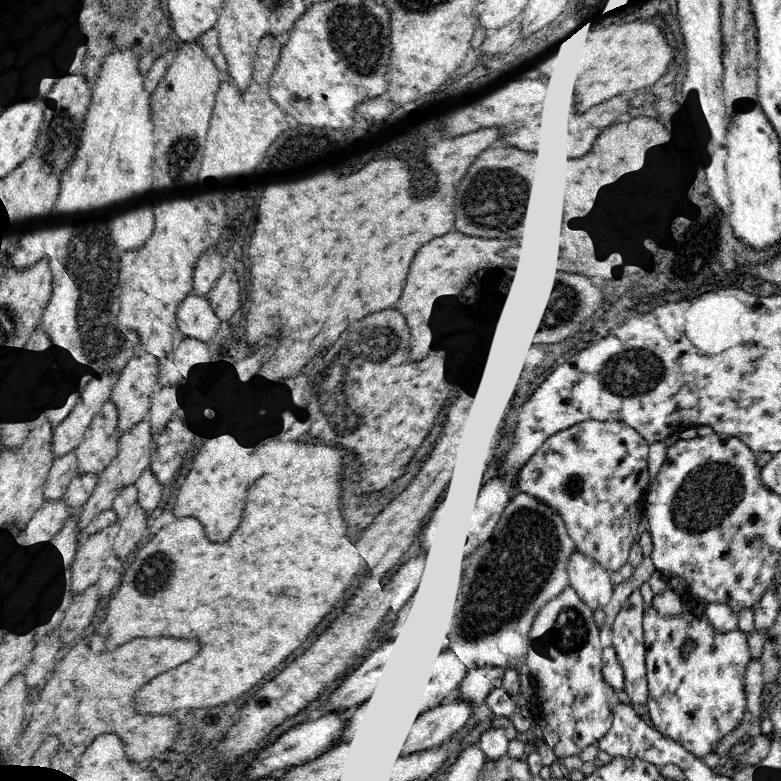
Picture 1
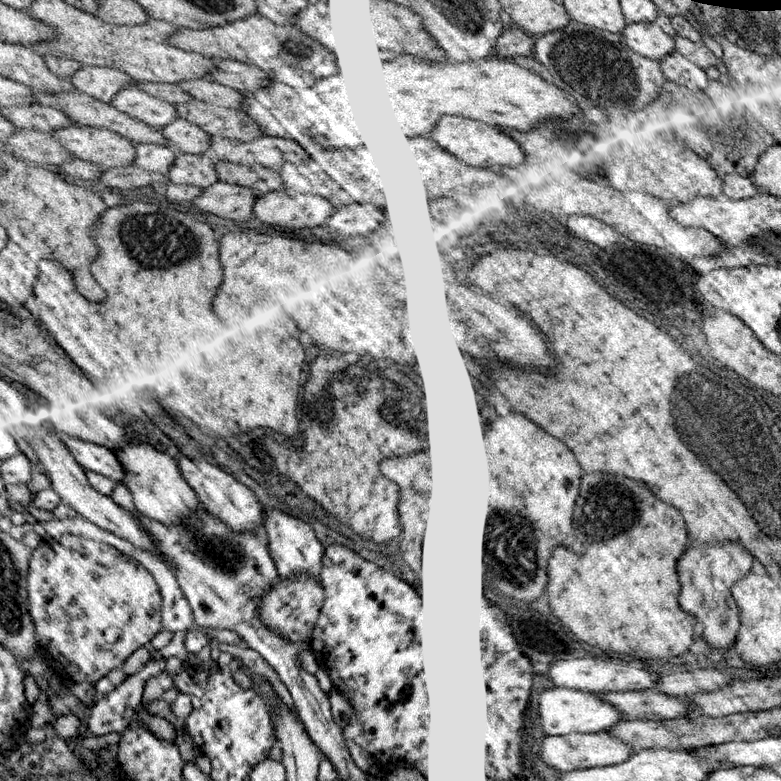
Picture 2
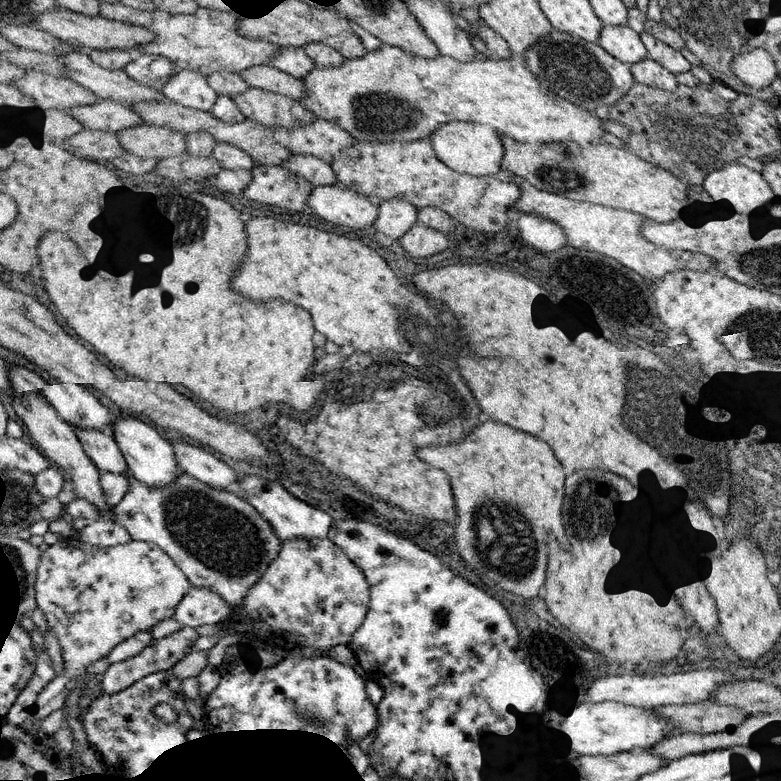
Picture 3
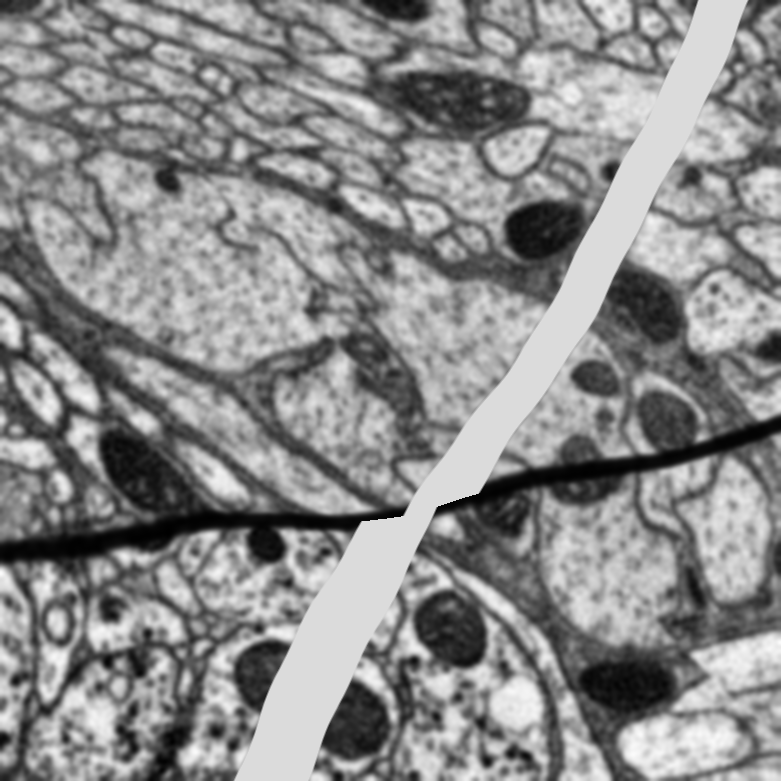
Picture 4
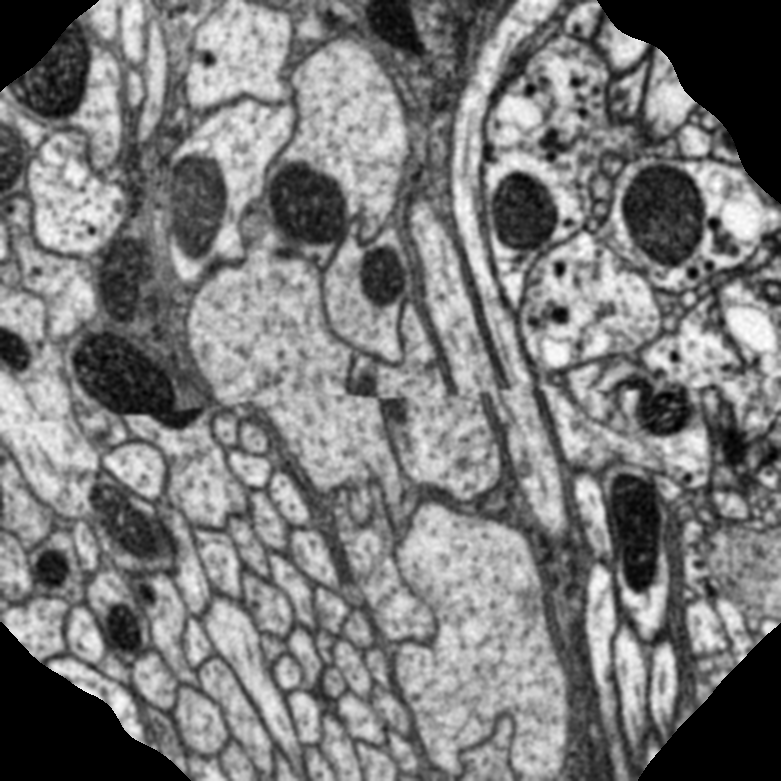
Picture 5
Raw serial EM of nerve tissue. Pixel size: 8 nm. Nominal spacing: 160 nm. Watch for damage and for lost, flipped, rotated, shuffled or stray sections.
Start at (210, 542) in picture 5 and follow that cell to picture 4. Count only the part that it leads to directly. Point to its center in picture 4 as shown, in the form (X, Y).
(350, 103)

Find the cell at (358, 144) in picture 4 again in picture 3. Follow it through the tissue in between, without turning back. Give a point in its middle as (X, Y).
(324, 139)

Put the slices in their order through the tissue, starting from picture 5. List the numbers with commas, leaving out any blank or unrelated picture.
5, 4, 1, 3, 2

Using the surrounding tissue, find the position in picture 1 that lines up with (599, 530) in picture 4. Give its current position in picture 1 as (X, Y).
(577, 200)

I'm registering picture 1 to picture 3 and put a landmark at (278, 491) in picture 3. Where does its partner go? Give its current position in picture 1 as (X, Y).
(491, 489)

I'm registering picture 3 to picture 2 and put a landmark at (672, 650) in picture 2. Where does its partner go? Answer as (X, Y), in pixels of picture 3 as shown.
(661, 659)

